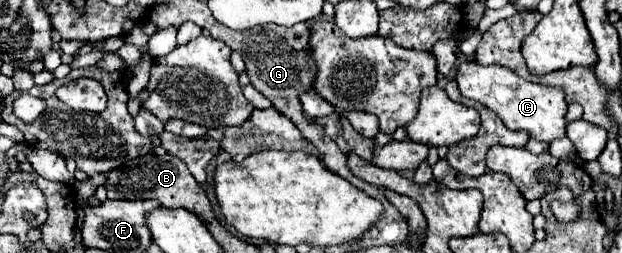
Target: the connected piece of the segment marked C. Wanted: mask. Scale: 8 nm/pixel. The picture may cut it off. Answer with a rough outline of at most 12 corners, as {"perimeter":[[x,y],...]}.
{"perimeter":[[465,60],[457,84],[509,130],[565,136],[565,92]]}

